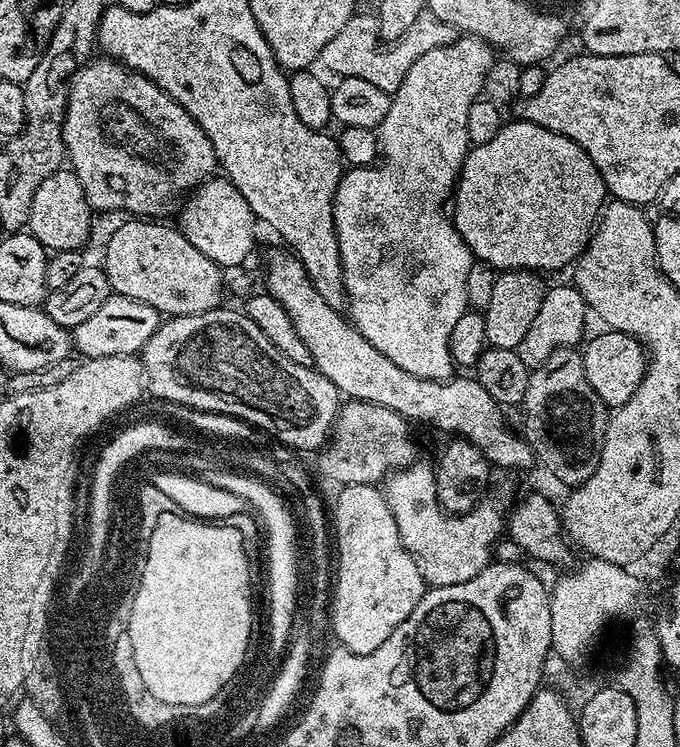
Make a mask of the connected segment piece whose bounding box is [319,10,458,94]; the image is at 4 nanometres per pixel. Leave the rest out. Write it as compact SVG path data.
M425 10L410 25L410 30L402 34L402 38L385 46L376 31L375 15L357 14L350 18L350 22L346 22L346 26L342 26L342 30L338 30L338 34L334 34L334 38L330 38L330 42L326 42L326 50L322 50L319 63L325 64L333 72L333 77L362 78L366 82L374 82L378 90L386 90L391 94L398 90L398 86L402 86L402 78L406 78L406 70L410 70L410 66L414 66L414 62L418 62L422 54L430 50L438 50L438 46L452 44L456 39L458 33L454 26L442 22L437 16Z

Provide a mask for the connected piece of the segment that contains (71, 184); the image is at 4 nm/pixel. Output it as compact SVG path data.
M65 166L50 174L42 186L38 186L38 194L34 194L34 206L30 206L30 218L27 231L49 253L80 250L85 246L88 235L92 232L94 213L86 202L86 194L82 190L82 182L78 182L71 167Z

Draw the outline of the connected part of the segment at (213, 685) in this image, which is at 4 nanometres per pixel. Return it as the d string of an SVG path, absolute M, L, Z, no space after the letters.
M167 516L160 527L154 528L155 536L149 545L150 558L146 574L143 575L137 590L139 597L134 598L133 613L128 622L128 634L132 657L138 666L138 674L142 676L148 695L168 700L198 700L200 703L213 699L222 686L237 677L236 671L241 664L240 652L244 651L244 638L248 637L248 613L254 609L254 597L248 592L248 572L244 572L244 552L240 552L240 536L236 532L228 532L228 528L206 529L200 524L184 524L184 520L176 520L176 516Z

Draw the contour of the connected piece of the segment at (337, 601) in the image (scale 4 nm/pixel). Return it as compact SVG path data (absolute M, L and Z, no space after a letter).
M345 484L339 489L340 501L336 504L336 513L331 513L330 524L336 527L334 534L334 595L331 597L330 619L337 634L344 636L344 644L355 652L370 654L370 650L378 650L394 630L418 606L418 602L426 591L422 574L416 565L416 559L402 546L402 538L398 534L398 522L394 522L394 514L386 502L383 491L371 484Z

